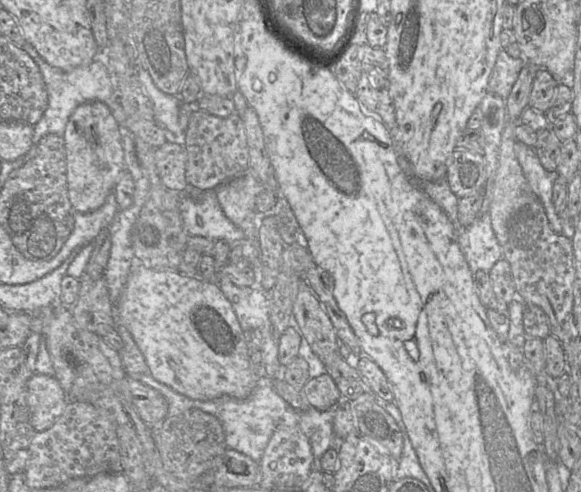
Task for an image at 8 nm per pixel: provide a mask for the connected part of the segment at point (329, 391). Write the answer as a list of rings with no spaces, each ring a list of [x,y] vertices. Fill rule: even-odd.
[[[328,374],[309,379],[301,394],[310,407],[319,411],[333,409],[343,400],[335,381]]]

